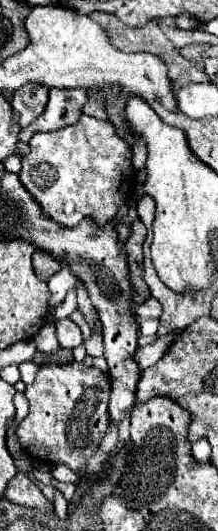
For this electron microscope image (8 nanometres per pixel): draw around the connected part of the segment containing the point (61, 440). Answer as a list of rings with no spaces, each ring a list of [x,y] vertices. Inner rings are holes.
[[[50,363],[42,367],[36,381],[24,391],[30,409],[16,427],[16,437],[28,457],[48,465],[66,465],[74,473],[84,471],[86,461],[98,451],[108,429],[108,397],[110,379],[98,367],[84,363]]]

